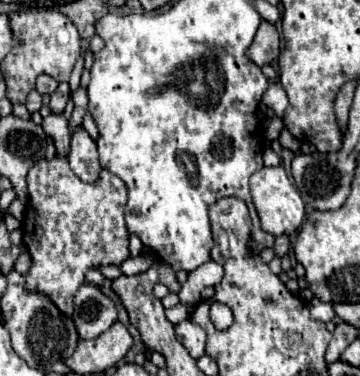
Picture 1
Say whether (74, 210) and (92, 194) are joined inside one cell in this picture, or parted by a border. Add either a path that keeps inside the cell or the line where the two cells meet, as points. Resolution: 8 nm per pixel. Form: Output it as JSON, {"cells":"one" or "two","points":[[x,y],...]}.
{"cells":"one","points":[[82,204]]}

